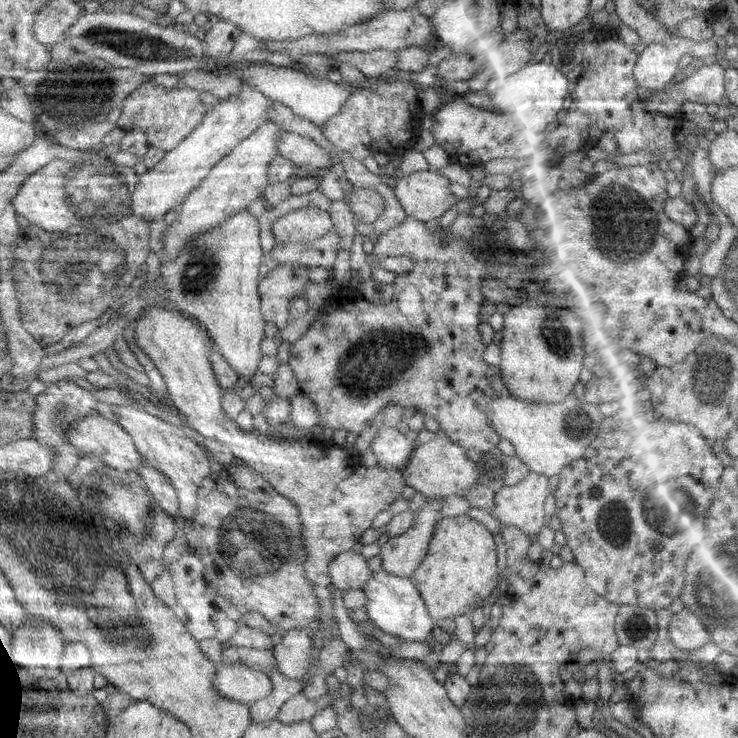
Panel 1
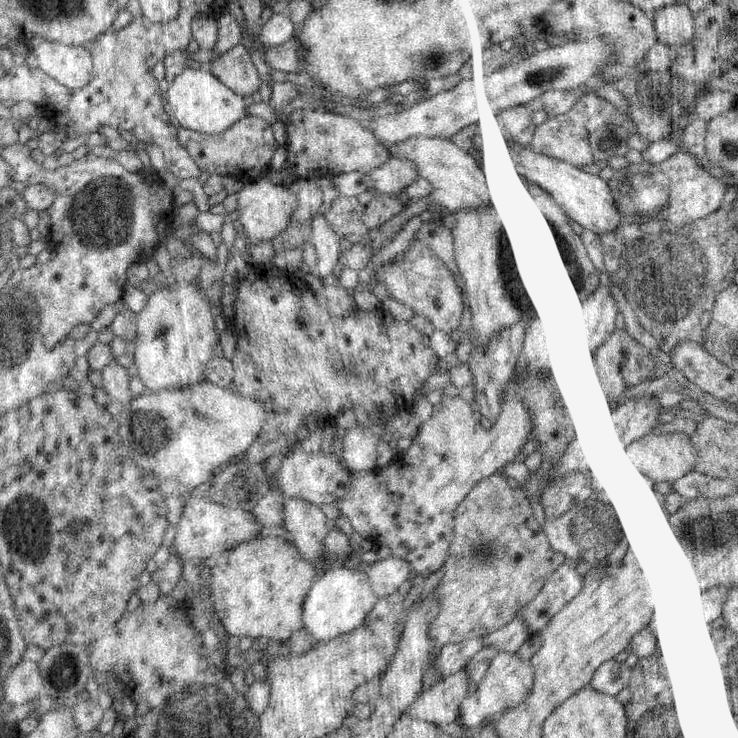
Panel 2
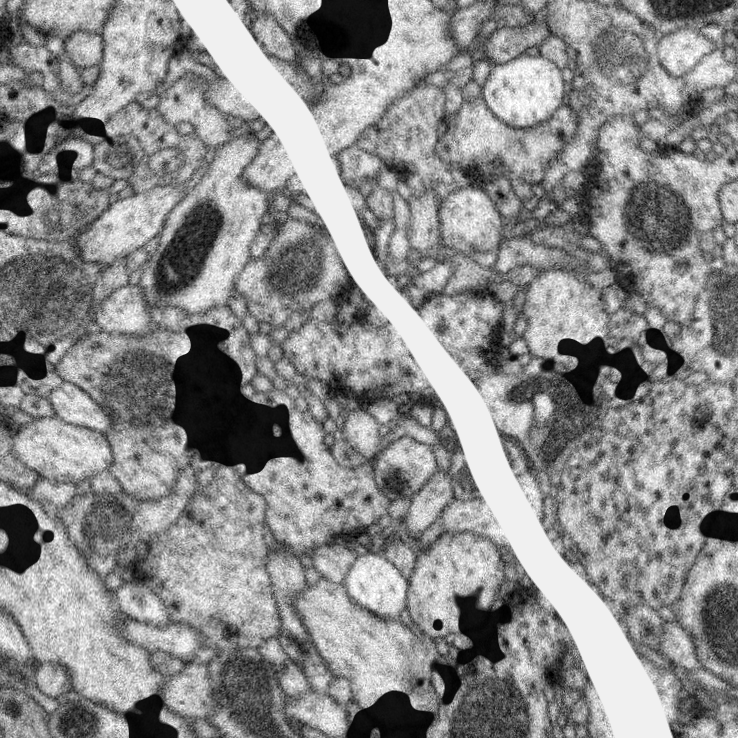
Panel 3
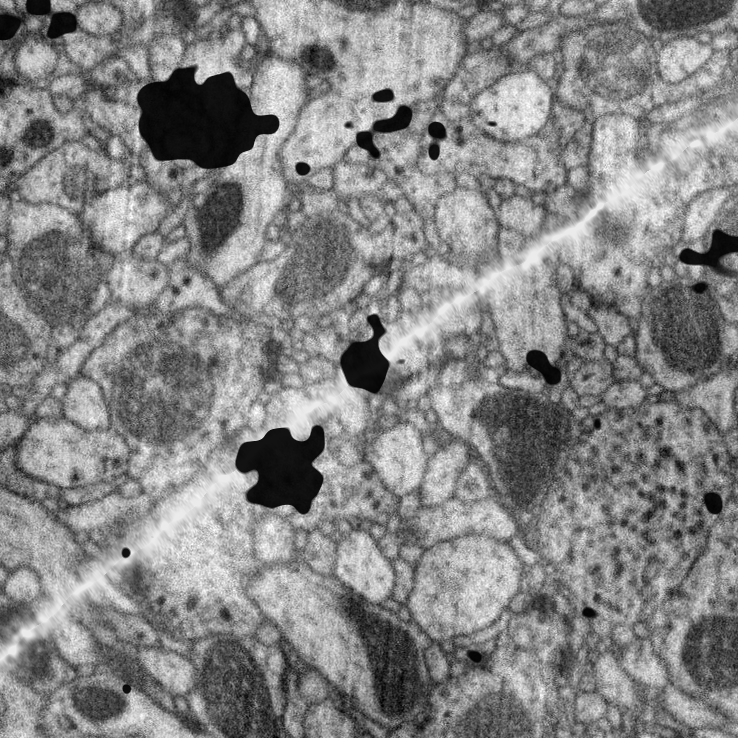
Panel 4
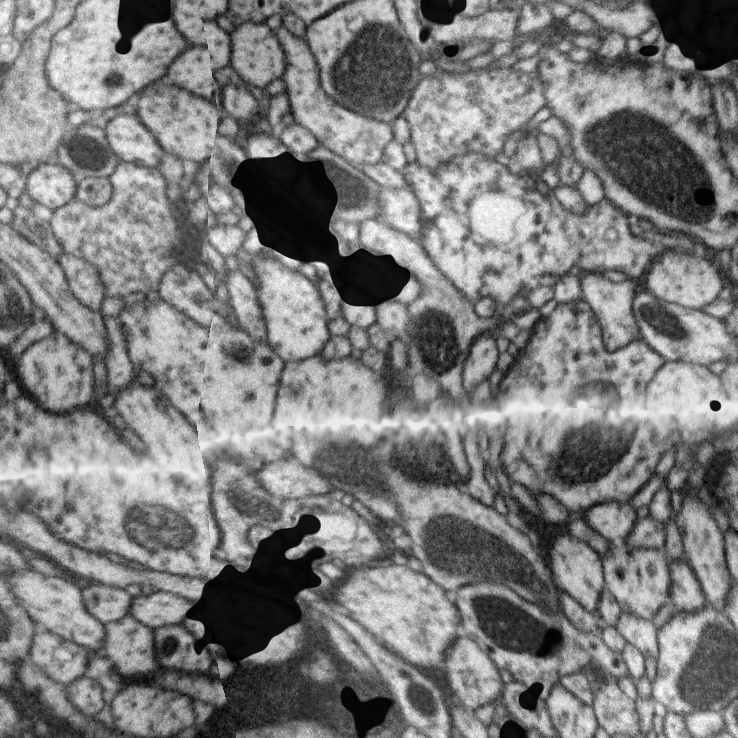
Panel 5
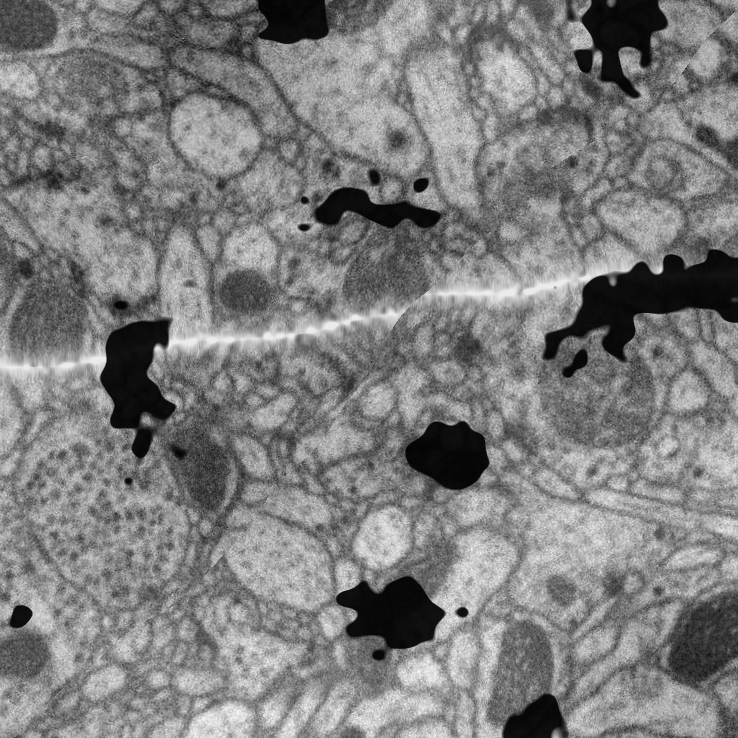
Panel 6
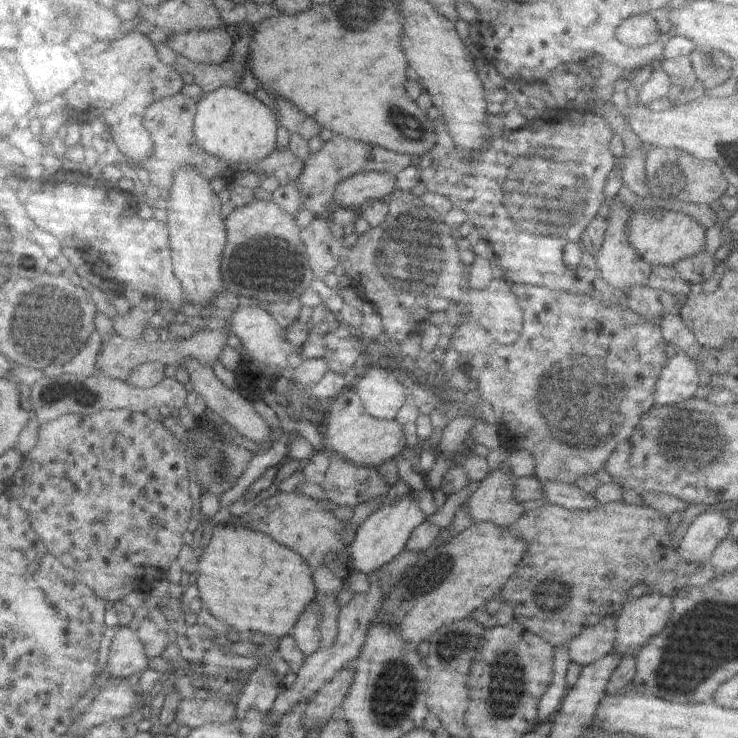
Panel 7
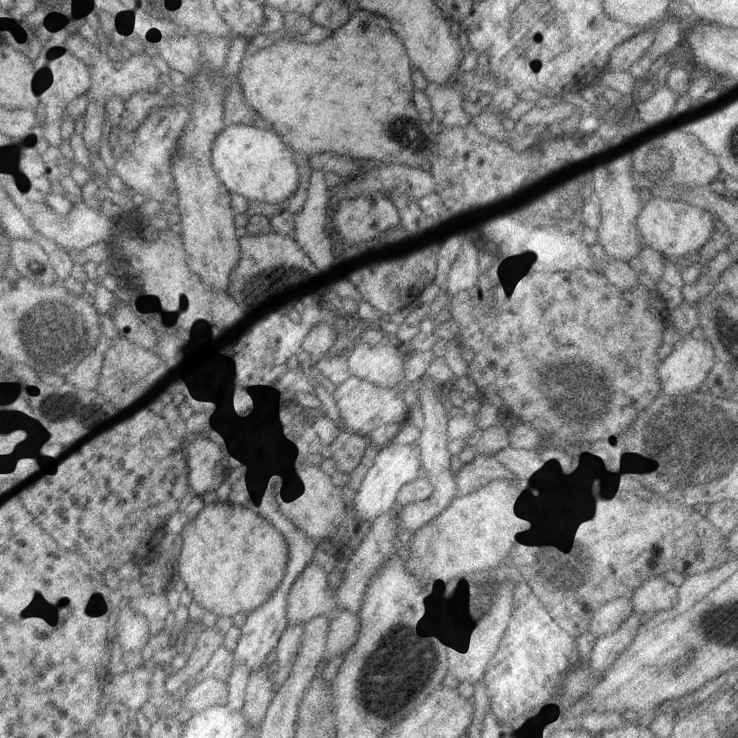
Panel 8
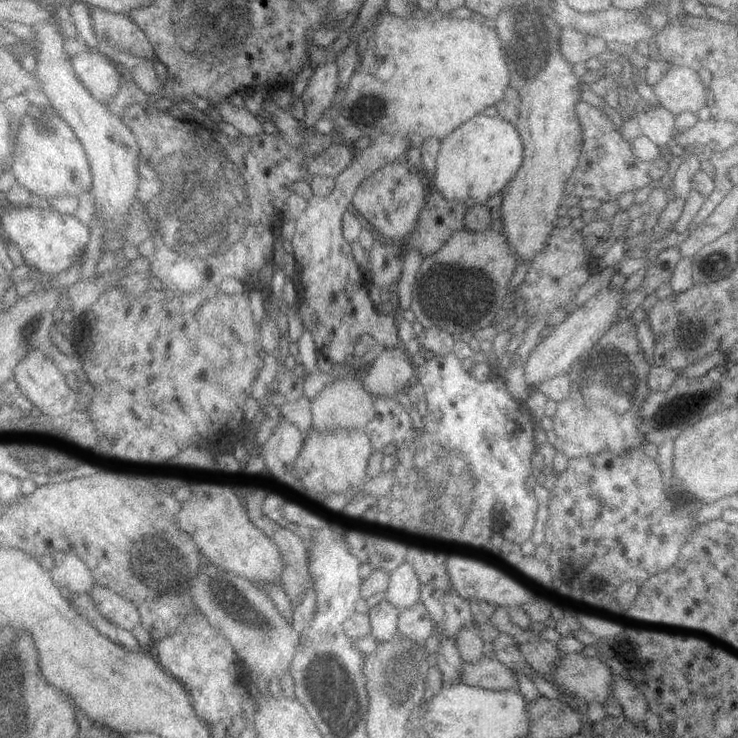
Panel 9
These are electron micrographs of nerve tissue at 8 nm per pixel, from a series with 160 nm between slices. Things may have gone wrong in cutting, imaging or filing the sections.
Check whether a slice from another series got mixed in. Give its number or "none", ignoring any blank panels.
5

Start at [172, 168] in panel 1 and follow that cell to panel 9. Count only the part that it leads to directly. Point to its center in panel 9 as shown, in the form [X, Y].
[50, 242]

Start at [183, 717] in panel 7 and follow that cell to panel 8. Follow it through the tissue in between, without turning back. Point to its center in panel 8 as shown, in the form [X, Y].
[207, 692]

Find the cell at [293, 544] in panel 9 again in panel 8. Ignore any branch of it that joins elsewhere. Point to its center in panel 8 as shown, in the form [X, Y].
[476, 474]

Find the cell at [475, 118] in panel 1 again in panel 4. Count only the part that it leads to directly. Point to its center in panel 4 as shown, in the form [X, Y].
[536, 163]

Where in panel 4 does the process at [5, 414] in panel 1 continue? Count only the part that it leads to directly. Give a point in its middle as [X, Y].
[0, 466]

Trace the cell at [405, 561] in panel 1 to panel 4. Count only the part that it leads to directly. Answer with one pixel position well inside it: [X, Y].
[439, 481]

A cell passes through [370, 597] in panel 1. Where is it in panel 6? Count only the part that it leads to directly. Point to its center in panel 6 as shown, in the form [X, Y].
[385, 536]

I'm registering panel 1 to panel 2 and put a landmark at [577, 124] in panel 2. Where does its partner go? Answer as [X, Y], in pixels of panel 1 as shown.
[157, 114]

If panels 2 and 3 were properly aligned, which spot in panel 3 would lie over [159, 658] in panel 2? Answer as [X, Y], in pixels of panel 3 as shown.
[530, 650]

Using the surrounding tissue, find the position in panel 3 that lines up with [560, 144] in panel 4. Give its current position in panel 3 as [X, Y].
[573, 138]

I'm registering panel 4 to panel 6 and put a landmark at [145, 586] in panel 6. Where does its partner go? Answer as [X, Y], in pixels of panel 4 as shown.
[593, 589]

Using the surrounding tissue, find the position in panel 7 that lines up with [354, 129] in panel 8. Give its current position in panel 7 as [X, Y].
[339, 106]

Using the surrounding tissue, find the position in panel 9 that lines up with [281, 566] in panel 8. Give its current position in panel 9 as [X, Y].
[444, 568]

